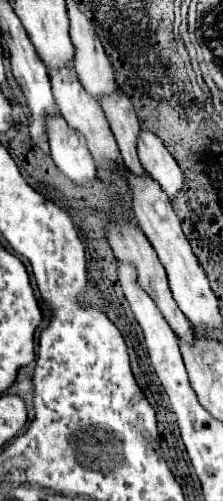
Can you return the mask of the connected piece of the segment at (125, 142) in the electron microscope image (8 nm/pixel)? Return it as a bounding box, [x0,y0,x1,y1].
[100,87,142,175]

